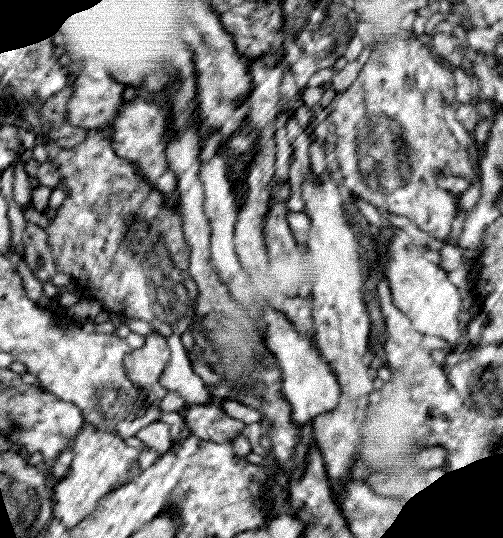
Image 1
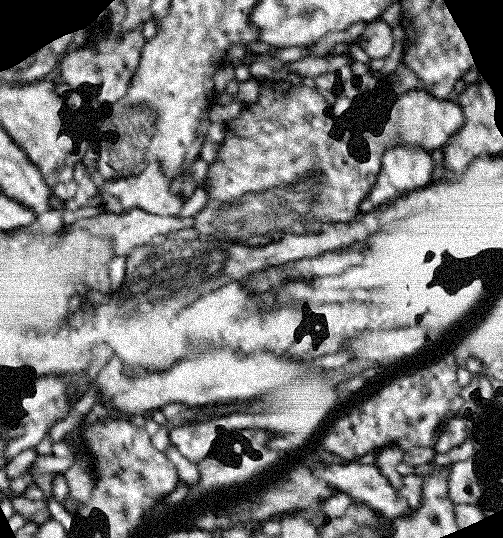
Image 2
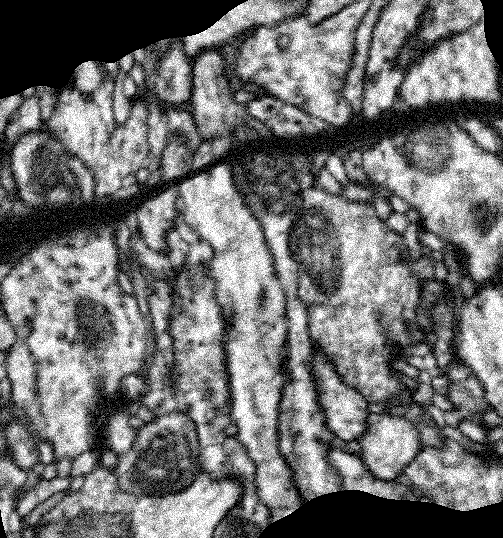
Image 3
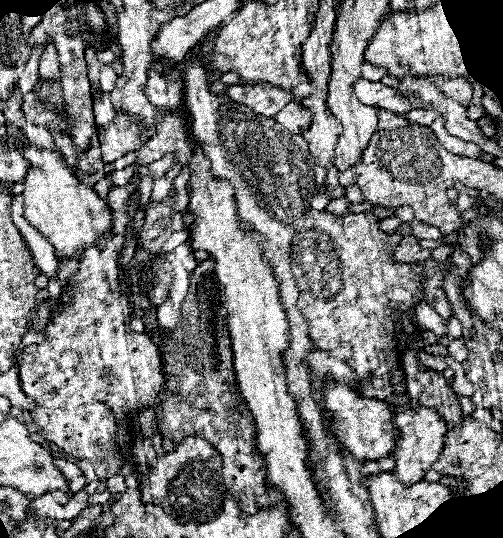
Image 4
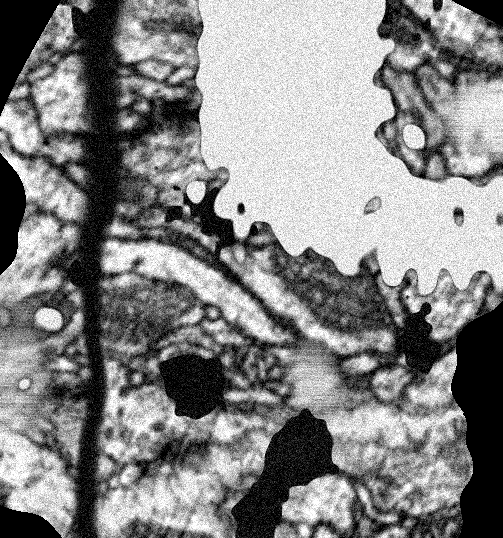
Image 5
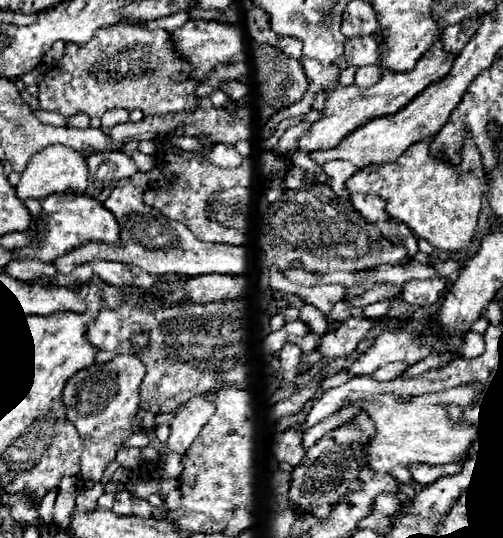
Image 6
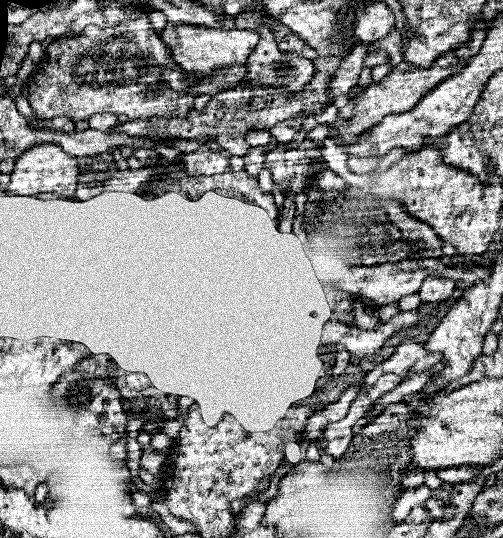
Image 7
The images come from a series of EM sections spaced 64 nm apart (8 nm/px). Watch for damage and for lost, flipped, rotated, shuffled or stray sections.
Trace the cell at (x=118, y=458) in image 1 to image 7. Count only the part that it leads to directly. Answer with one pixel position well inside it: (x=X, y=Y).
(x=441, y=3)

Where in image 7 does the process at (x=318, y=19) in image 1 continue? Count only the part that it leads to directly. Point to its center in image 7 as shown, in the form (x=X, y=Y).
(x=89, y=408)

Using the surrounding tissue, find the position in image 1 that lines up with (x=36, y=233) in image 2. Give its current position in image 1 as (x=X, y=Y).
(x=189, y=486)

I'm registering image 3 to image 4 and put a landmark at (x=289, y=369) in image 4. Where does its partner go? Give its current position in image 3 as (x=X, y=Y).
(x=282, y=353)

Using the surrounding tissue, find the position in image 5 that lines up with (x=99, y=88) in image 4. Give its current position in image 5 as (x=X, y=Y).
(x=405, y=439)

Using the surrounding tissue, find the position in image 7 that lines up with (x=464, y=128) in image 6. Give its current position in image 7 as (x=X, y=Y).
(x=481, y=127)

